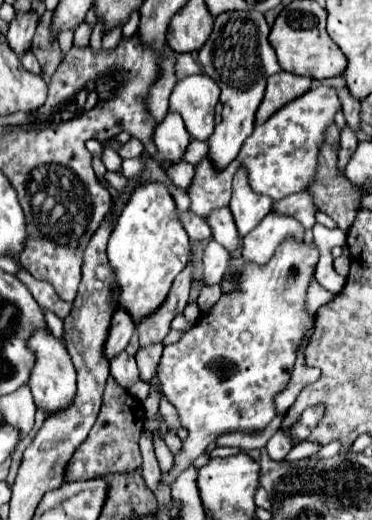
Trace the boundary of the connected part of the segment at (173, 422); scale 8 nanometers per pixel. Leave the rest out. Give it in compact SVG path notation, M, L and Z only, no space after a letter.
M161 393L159 411L161 411L161 415L165 417L165 423L168 430L177 431L177 427L179 427L179 415L177 415L177 409L167 401L167 397L165 397L163 393Z

